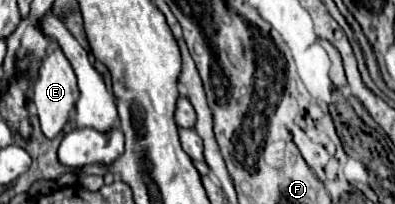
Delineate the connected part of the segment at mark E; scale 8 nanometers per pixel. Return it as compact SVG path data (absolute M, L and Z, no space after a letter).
M55 47L49 55L43 57L43 61L37 69L37 79L33 83L33 103L37 107L37 115L39 115L45 137L53 139L65 127L71 111L75 109L77 99L79 99L79 91L77 91L77 79L71 69L71 63L63 55L63 51L59 47Z

